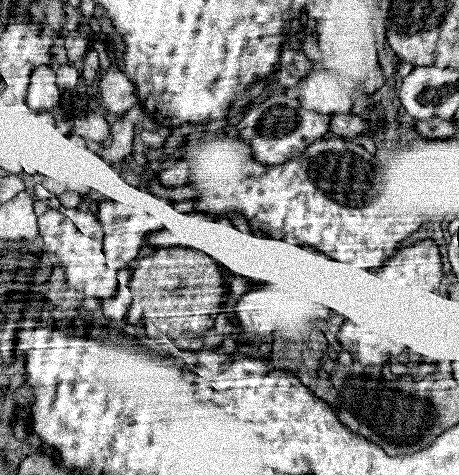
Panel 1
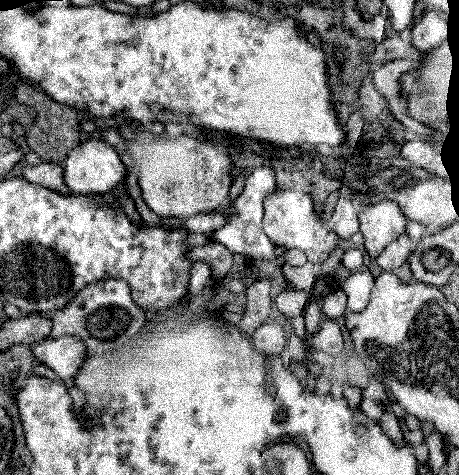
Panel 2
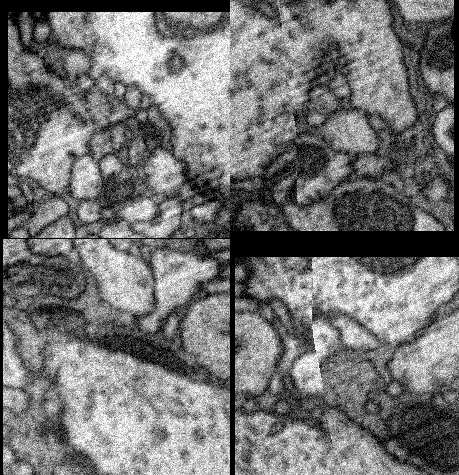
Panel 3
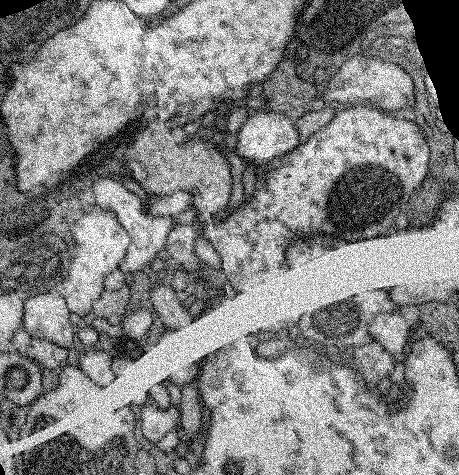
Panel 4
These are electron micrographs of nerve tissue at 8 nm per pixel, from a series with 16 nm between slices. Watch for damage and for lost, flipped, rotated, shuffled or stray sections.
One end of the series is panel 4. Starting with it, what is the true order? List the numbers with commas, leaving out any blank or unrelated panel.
4, 2, 1, 3

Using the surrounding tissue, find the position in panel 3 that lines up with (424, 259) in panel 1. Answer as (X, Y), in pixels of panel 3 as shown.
(458, 331)

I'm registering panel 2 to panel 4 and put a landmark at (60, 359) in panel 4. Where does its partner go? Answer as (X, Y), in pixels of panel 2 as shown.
(388, 264)

